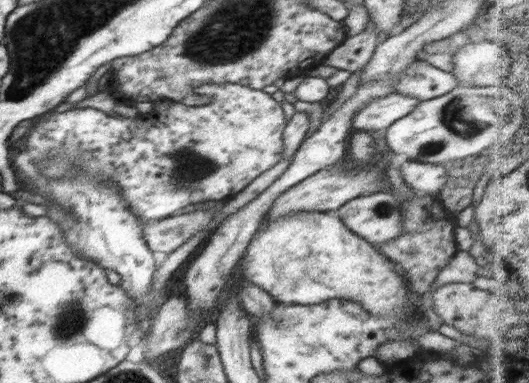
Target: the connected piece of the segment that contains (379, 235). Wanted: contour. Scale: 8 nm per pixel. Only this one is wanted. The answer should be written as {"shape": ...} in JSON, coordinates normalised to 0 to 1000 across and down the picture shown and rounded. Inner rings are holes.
{"shape":[[[722,496],[660,522],[641,543],[641,567],[665,608],[718,653],[726,637],[747,627],[764,606],[762,554],[764,548],[756,543],[756,522],[741,504]]]}

